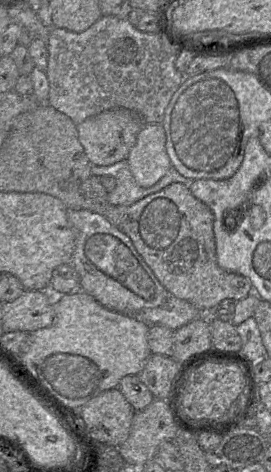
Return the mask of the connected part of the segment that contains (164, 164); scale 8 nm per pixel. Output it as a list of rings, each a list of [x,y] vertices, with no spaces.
[[[162,124],[143,125],[127,161],[136,183],[143,188],[152,187],[168,172],[172,165],[166,152],[166,133]]]

